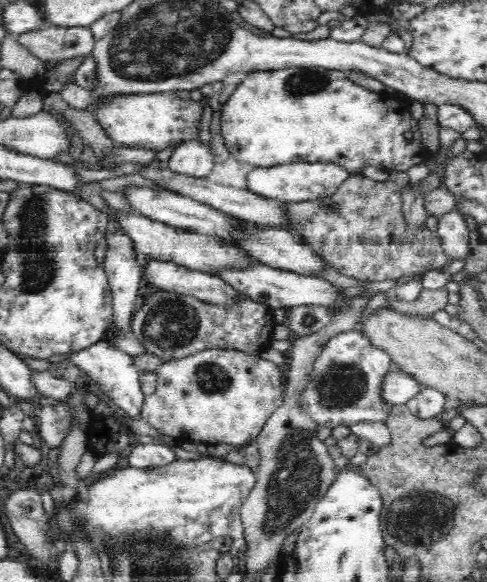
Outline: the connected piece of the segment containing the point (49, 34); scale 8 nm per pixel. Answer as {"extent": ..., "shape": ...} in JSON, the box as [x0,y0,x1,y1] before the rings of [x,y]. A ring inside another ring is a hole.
{"extent":[17,25,97,63],"shape":[[[46,25],[36,32],[18,35],[17,42],[42,61],[58,63],[78,56],[88,56],[97,39],[89,27]]]}

